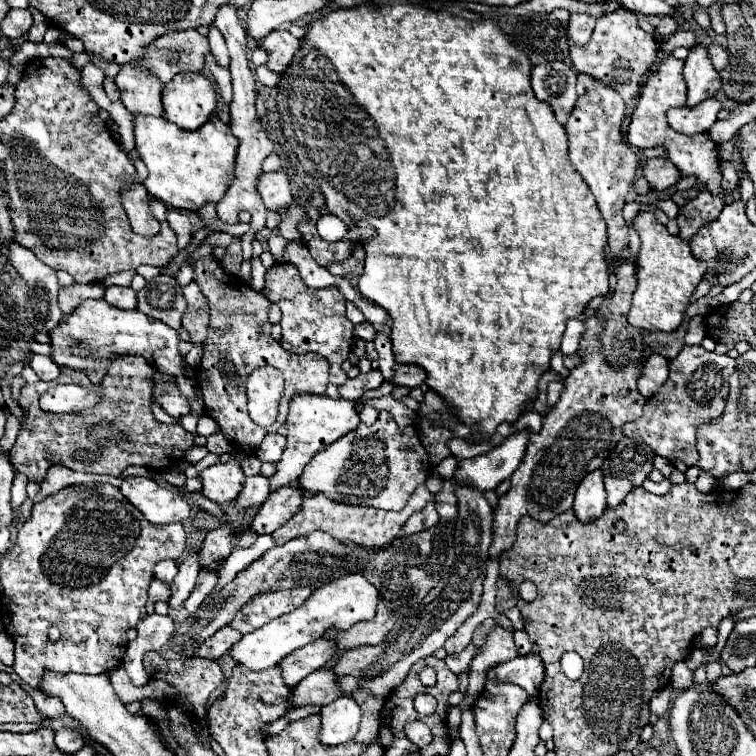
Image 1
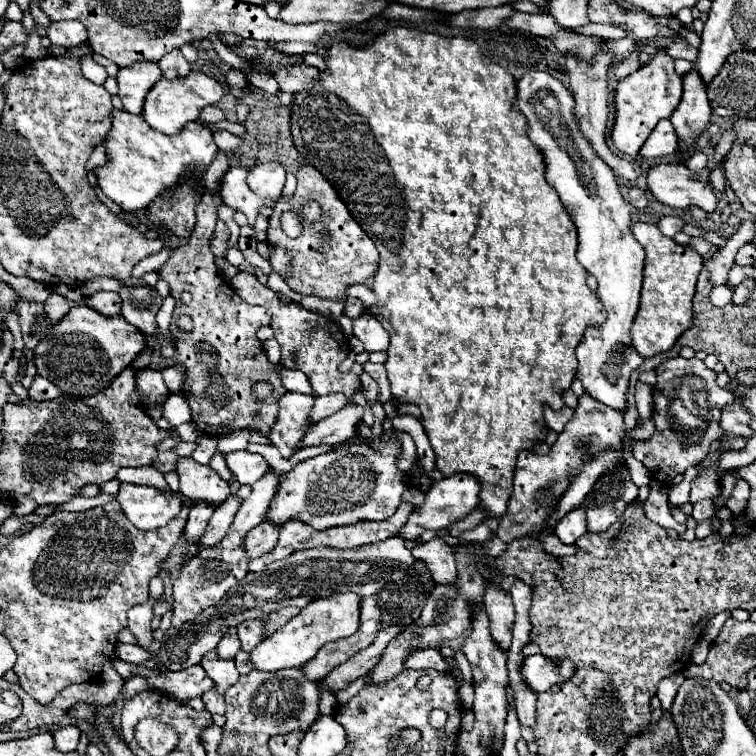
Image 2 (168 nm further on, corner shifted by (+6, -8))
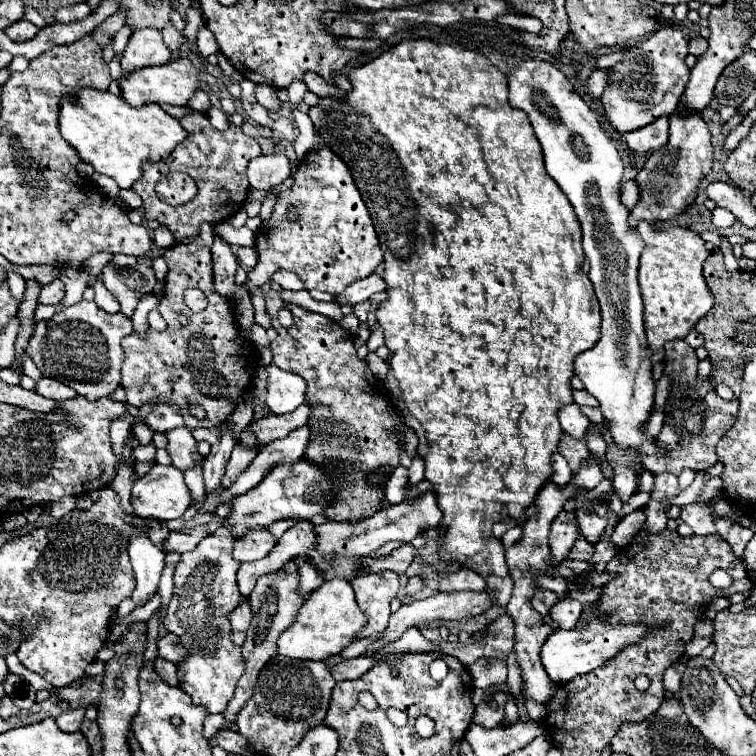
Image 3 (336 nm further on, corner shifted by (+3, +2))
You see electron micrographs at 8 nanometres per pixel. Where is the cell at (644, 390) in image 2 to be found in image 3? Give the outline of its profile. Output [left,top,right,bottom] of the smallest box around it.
[637,220,713,364]

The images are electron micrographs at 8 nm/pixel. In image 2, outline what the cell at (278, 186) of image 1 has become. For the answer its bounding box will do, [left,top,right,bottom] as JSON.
[248,162,286,198]

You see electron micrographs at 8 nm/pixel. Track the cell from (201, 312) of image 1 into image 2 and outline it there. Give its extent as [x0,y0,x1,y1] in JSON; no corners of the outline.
[162,366,184,394]

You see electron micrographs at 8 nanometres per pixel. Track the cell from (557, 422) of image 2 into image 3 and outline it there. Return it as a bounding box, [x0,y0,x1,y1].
[557,402,589,438]

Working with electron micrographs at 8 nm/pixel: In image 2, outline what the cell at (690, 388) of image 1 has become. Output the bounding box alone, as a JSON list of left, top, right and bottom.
[632,356,734,486]

